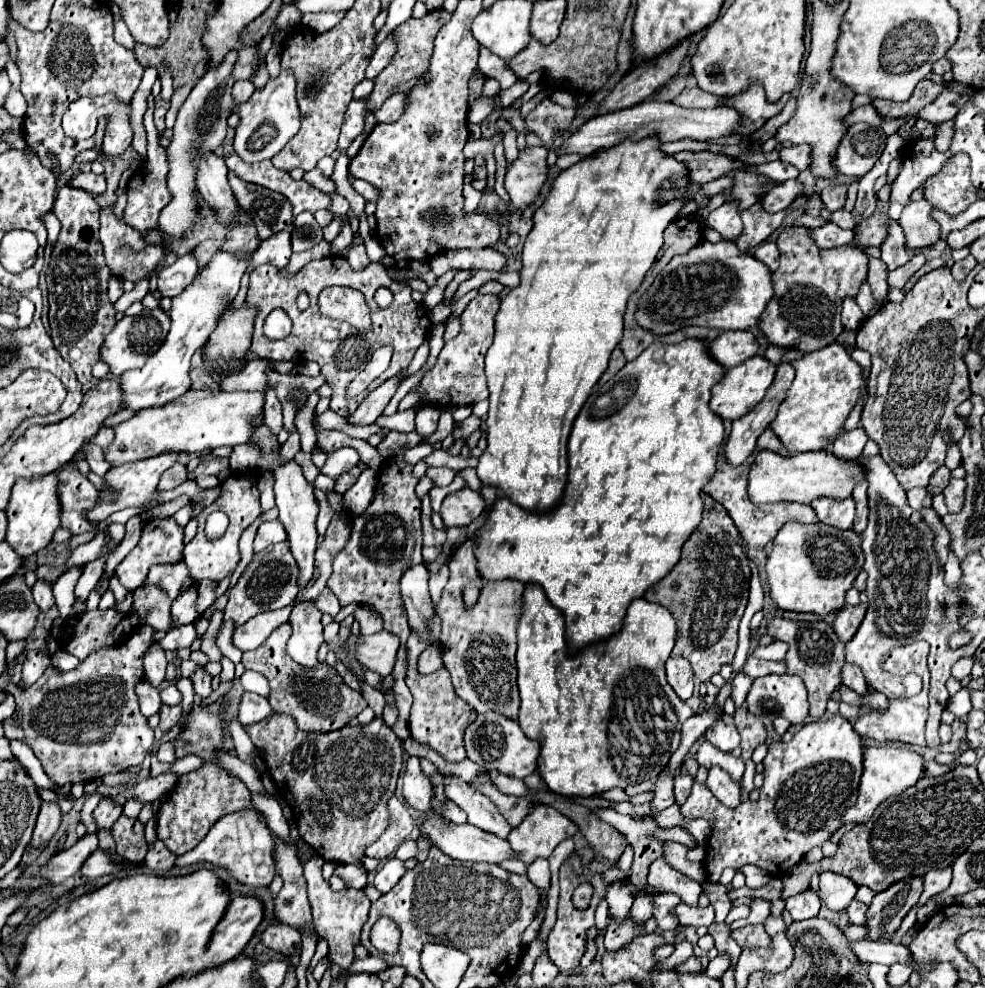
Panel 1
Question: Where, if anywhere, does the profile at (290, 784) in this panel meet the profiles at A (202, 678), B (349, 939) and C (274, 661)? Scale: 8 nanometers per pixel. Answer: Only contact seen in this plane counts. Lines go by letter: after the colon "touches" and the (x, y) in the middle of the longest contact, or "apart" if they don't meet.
A: apart
B: touches (320, 854)
C: touches (309, 731)

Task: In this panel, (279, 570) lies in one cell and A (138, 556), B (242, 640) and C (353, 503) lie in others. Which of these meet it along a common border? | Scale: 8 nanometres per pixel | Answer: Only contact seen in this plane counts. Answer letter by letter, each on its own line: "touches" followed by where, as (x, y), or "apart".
A: apart
B: touches (261, 613)
C: apart

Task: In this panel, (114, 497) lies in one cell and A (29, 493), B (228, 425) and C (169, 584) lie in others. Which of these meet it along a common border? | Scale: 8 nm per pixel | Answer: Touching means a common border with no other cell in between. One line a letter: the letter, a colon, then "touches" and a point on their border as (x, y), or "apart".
A: apart
B: touches (145, 458)
C: apart

